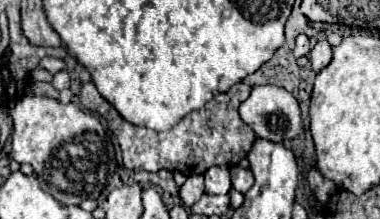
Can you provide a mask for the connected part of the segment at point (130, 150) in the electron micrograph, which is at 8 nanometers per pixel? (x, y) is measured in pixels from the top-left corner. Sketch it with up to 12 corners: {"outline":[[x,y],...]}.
{"outline":[[236,83],[154,131],[124,121],[82,85],[80,101],[108,121],[126,169],[198,175],[230,169],[256,135],[238,107]]}

